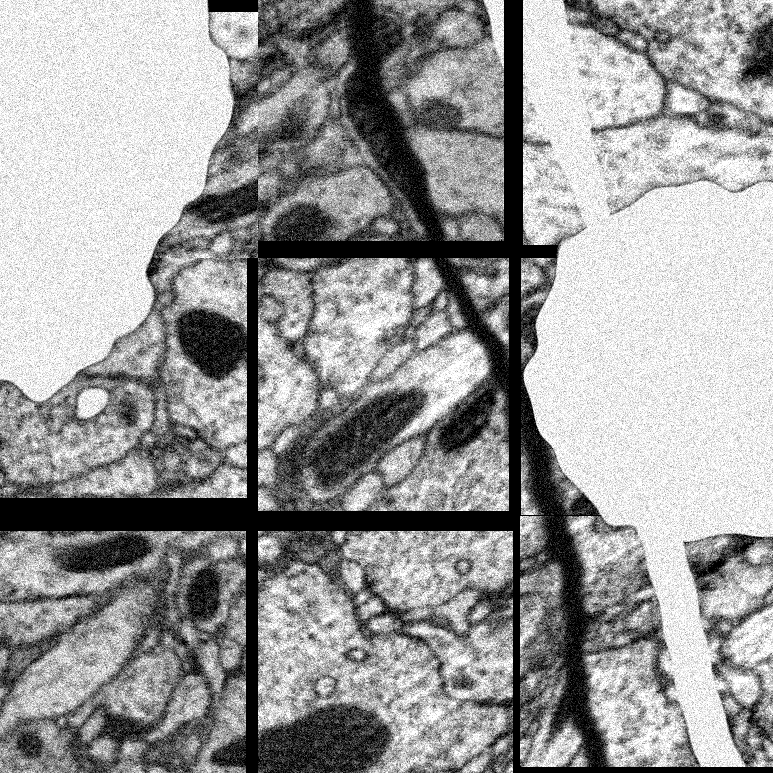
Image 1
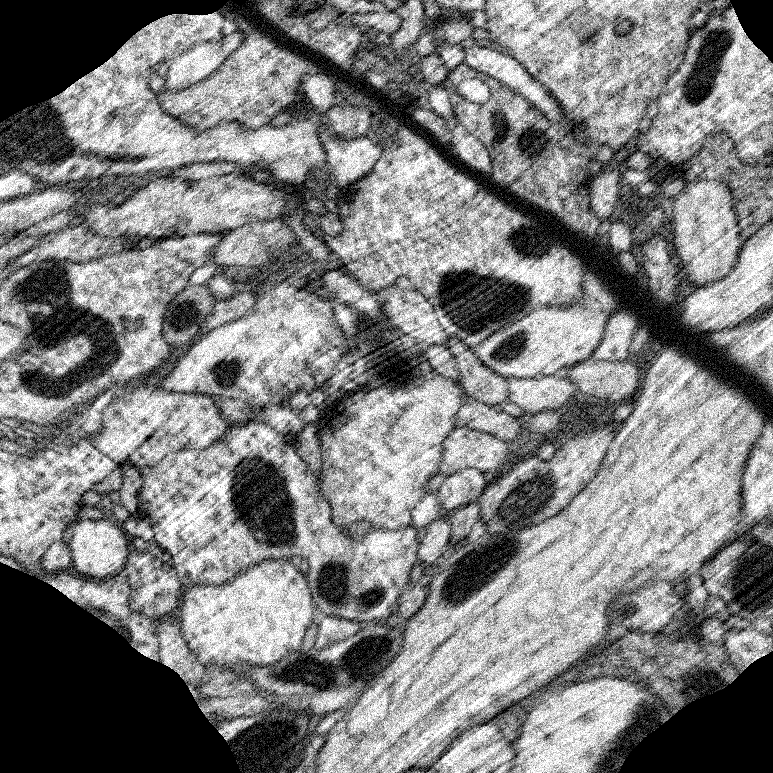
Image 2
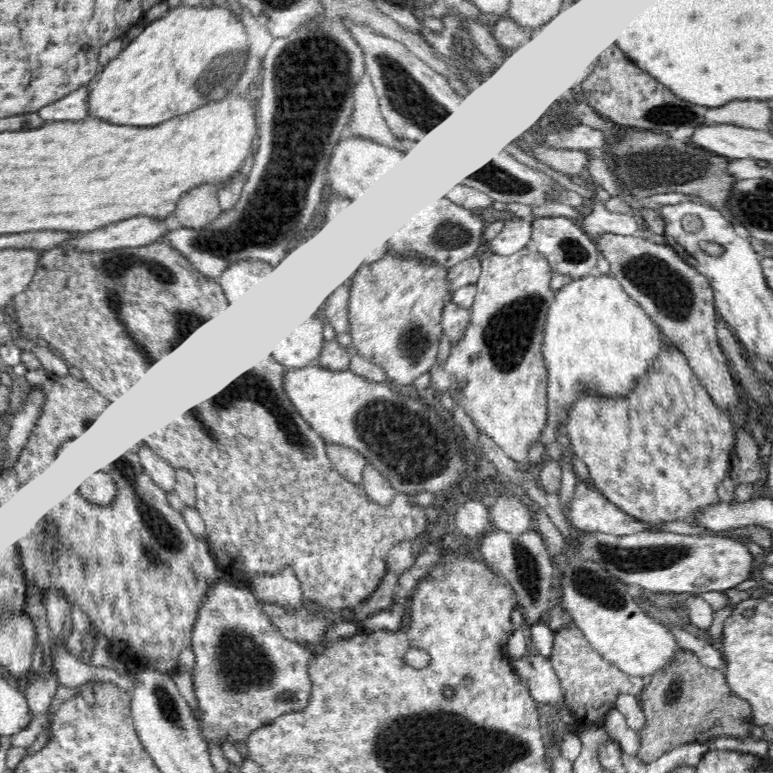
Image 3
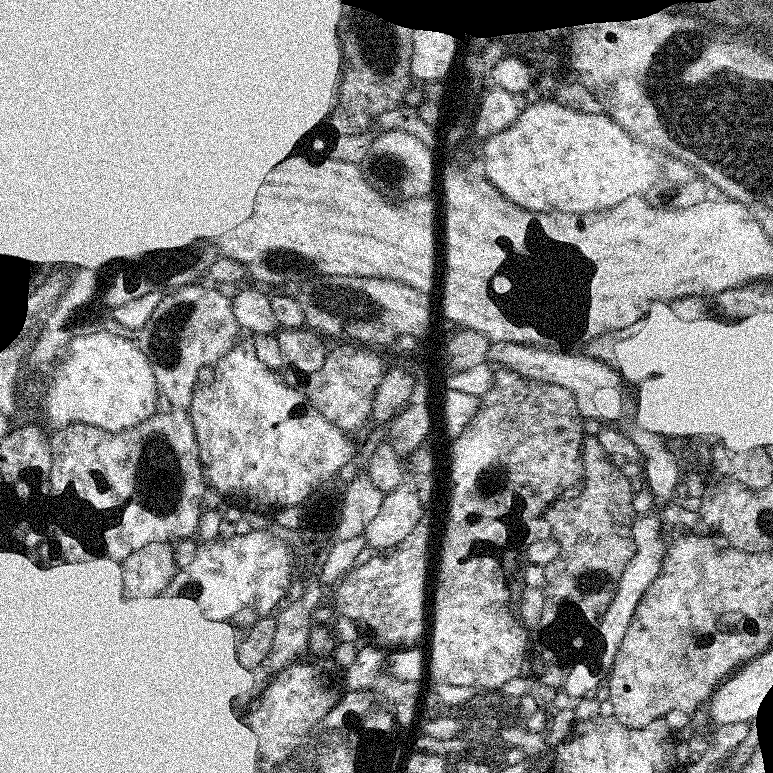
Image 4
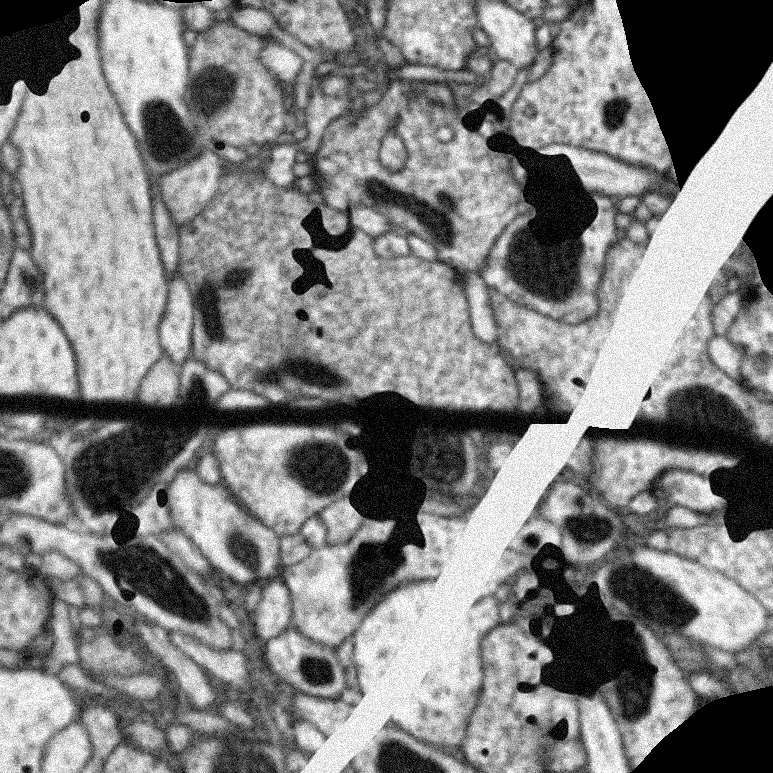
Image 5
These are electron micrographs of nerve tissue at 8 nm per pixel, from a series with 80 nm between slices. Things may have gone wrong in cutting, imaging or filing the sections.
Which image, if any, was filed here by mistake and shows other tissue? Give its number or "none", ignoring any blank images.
none

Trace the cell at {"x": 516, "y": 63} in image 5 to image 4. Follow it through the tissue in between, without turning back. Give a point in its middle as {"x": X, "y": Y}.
{"x": 761, "y": 685}

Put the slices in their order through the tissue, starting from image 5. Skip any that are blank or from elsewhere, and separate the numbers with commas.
5, 3, 1, 4, 2

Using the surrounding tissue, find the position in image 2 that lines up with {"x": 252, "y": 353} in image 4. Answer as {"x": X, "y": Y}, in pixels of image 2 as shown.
{"x": 410, "y": 518}

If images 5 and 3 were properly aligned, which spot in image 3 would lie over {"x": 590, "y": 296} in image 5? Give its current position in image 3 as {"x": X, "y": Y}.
{"x": 294, "y": 708}

